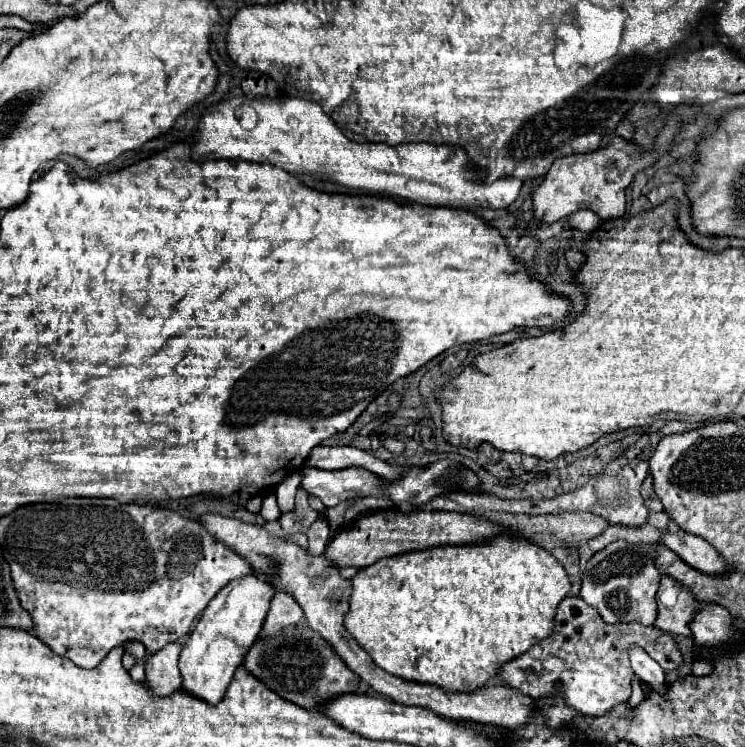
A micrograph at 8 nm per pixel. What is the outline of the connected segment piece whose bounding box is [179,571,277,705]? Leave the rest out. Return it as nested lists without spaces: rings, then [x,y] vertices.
[[[251,573],[239,581],[229,581],[205,607],[201,619],[195,623],[191,635],[179,657],[179,669],[183,683],[191,695],[215,705],[223,699],[227,685],[233,679],[235,669],[243,663],[247,649],[259,639],[269,605],[275,597],[275,583],[265,573]]]

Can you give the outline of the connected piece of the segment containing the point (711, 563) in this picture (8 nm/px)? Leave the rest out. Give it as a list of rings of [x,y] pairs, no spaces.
[[[663,531],[659,537],[659,543],[669,547],[671,551],[675,551],[687,565],[691,565],[703,573],[719,575],[719,573],[727,571],[721,555],[703,537],[691,535],[687,531],[677,531],[677,533]]]

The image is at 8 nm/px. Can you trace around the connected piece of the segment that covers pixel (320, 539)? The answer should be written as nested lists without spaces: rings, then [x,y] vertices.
[[[319,517],[307,531],[307,551],[311,555],[323,555],[329,543],[329,523],[327,517]]]

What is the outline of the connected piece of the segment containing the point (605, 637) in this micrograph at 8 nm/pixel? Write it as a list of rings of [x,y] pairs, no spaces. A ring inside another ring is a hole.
[[[565,597],[557,605],[551,635],[513,661],[503,663],[497,677],[533,699],[561,695],[579,713],[601,715],[631,695],[633,669],[627,659],[629,645],[641,645],[663,669],[673,669],[681,663],[681,653],[669,633],[639,623],[605,623],[581,597]],[[557,683],[561,683],[561,689],[557,689]]]

